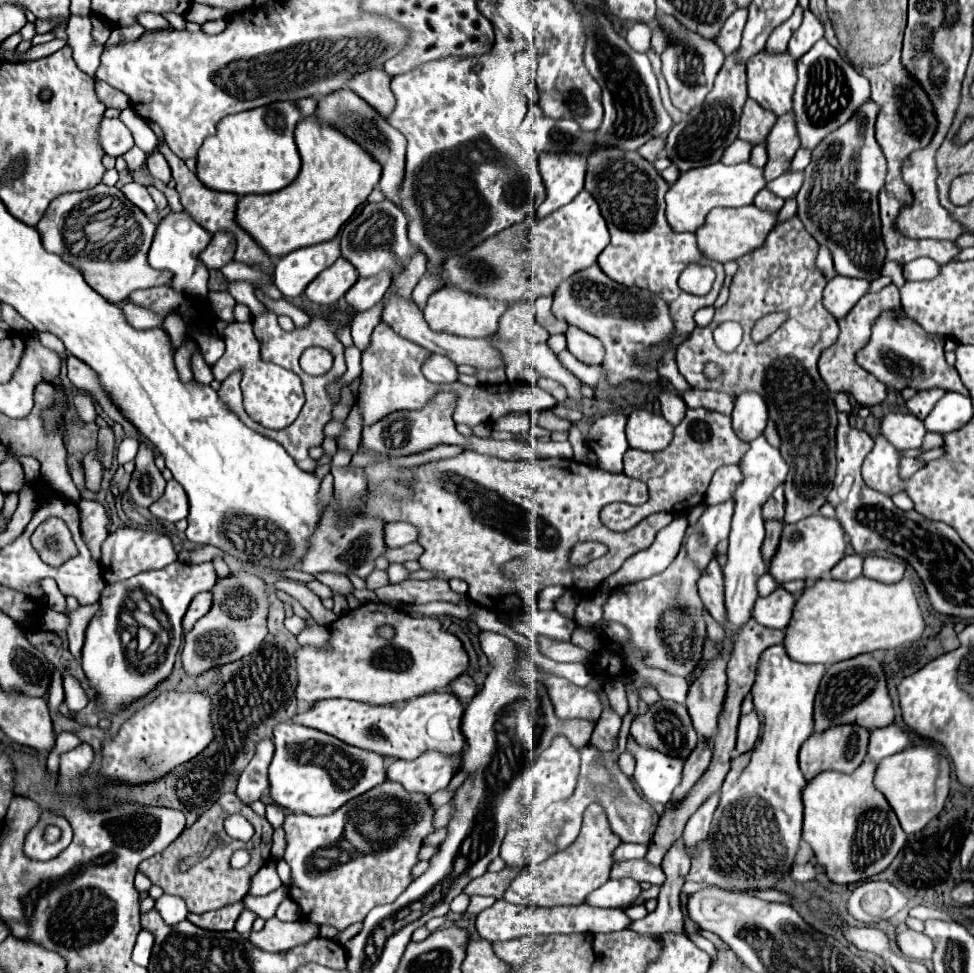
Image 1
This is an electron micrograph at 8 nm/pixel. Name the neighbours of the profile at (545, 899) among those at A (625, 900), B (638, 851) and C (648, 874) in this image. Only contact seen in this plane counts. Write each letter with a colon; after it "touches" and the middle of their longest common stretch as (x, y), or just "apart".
A: touches (595, 889)
B: touches (614, 852)
C: touches (610, 870)

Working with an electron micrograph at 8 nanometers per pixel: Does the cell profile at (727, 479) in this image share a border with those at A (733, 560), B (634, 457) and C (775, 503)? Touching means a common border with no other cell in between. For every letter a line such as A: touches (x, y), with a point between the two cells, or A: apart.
A: touches (737, 481)
B: touches (712, 476)
C: apart

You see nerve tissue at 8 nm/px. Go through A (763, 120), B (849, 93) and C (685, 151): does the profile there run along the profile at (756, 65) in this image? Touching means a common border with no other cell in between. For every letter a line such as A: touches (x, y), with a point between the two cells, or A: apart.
A: touches (762, 106)
B: touches (795, 86)
C: touches (746, 80)

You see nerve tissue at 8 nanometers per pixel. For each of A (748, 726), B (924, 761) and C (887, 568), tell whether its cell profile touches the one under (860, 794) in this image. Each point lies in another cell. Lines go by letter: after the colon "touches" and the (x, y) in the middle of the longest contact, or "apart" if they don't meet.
A: apart
B: touches (888, 801)
C: apart

